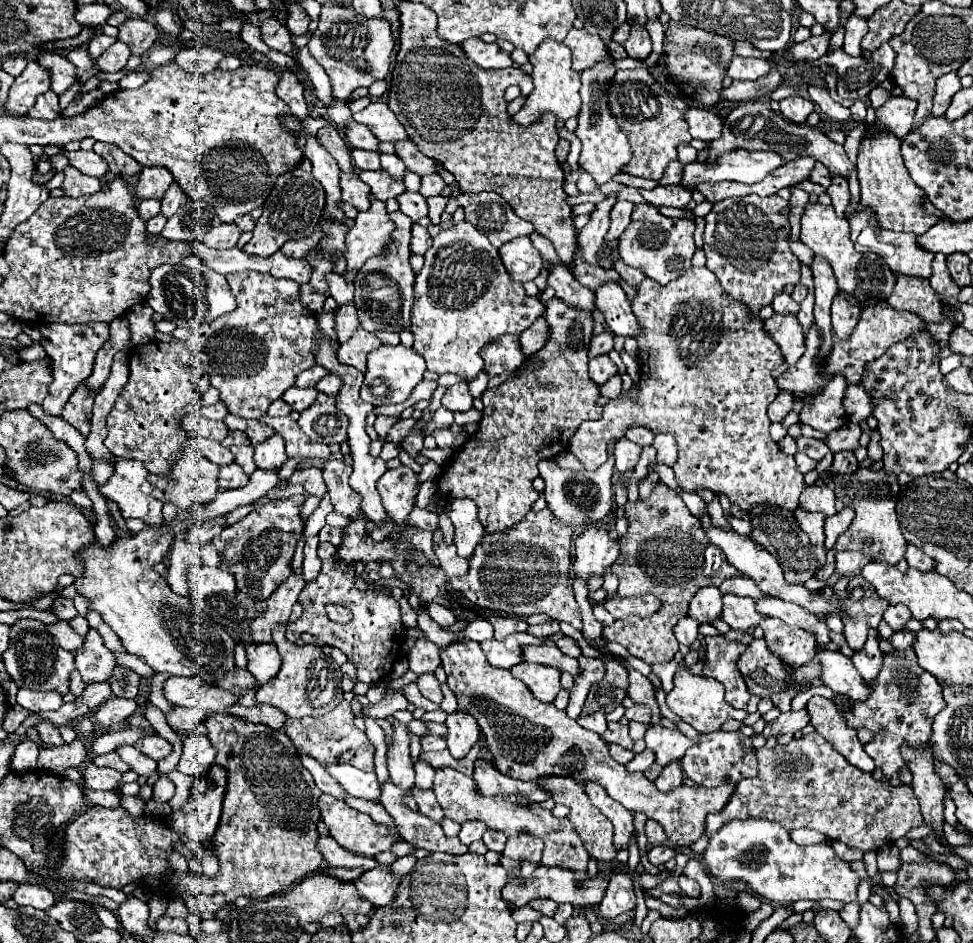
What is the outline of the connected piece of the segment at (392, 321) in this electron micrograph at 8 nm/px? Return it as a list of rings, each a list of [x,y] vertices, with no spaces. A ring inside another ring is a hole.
[[[399,210],[389,214],[389,218],[395,222],[395,230],[391,234],[391,242],[387,244],[385,256],[369,258],[361,270],[355,276],[355,306],[359,312],[359,322],[365,330],[389,330],[389,332],[401,332],[405,326],[411,326],[411,306],[413,306],[413,282],[415,272],[409,266],[409,238],[411,238],[411,226],[413,220]]]

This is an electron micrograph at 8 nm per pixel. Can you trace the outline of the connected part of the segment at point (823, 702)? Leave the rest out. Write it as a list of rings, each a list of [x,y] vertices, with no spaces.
[[[813,696],[807,704],[807,712],[811,716],[811,724],[815,730],[837,750],[841,756],[847,758],[853,766],[865,772],[873,772],[875,764],[869,754],[863,750],[863,744],[857,738],[857,732],[847,726],[845,718],[837,712],[835,704],[827,698]]]

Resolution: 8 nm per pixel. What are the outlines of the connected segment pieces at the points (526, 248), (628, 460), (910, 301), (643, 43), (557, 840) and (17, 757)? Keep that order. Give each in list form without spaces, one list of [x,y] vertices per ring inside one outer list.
[[[515,238],[499,248],[499,256],[515,282],[529,282],[535,280],[541,270],[541,256],[533,250],[529,238]]]
[[[623,438],[621,442],[615,444],[615,466],[619,472],[627,472],[627,470],[633,470],[635,464],[639,462],[639,456],[641,456],[641,446],[637,446],[635,442]]]
[[[895,274],[895,290],[887,302],[895,310],[915,312],[927,322],[937,322],[943,318],[943,304],[939,302],[937,294],[933,294],[933,288],[925,278]]]
[[[629,20],[629,24],[631,24],[631,34],[625,40],[623,48],[625,48],[625,52],[631,58],[645,60],[651,54],[651,38],[649,38],[649,32],[637,20]]]
[[[439,768],[437,770],[435,782],[433,782],[433,792],[445,812],[445,818],[455,820],[459,824],[467,822],[467,820],[481,820],[487,824],[487,828],[499,830],[505,836],[513,836],[513,834],[521,834],[521,832],[537,834],[545,842],[545,850],[543,850],[543,858],[541,858],[543,866],[561,866],[561,868],[569,868],[573,872],[578,872],[575,875],[577,885],[584,880],[586,876],[584,872],[589,864],[589,854],[587,854],[581,838],[577,838],[577,832],[575,832],[573,824],[569,822],[569,818],[555,818],[551,814],[551,810],[541,808],[537,802],[517,800],[517,798],[505,796],[505,794],[481,796],[481,794],[477,794],[477,786],[475,786],[473,778],[457,772],[455,768]]]
[[[25,740],[17,746],[13,758],[11,758],[11,768],[15,772],[25,772],[25,770],[33,770],[35,768],[35,762],[37,762],[37,756],[39,756],[39,746]]]

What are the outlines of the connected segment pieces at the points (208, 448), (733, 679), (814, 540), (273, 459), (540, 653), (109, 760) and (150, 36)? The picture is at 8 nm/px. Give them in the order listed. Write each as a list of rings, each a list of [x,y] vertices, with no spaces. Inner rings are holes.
[[[207,442],[205,448],[203,448],[203,456],[209,462],[217,464],[217,466],[223,466],[223,464],[231,464],[233,462],[233,454],[229,452],[229,448],[225,448],[219,442]]]
[[[721,634],[707,636],[705,644],[707,644],[707,660],[705,660],[701,676],[705,676],[705,678],[711,676],[711,678],[719,680],[727,690],[727,702],[733,708],[743,710],[747,706],[751,694],[745,686],[741,672],[737,670],[737,660],[741,658],[741,652],[747,650],[747,646],[741,642],[729,642]]]
[[[795,510],[795,518],[801,526],[803,532],[809,534],[809,540],[811,544],[823,544],[825,542],[825,534],[823,534],[823,520],[825,520],[825,514],[811,514],[811,512],[805,512],[805,510]]]
[[[279,434],[267,438],[261,442],[261,446],[255,448],[255,464],[261,470],[273,470],[279,472],[281,466],[285,464],[287,454],[285,454],[285,444],[281,442]]]
[[[541,642],[541,644],[523,646],[523,662],[537,662],[537,664],[553,666],[553,668],[559,668],[559,670],[569,672],[573,676],[579,674],[577,660],[561,654],[561,650],[553,642]]]
[[[109,752],[109,754],[103,754],[103,756],[97,756],[93,762],[95,762],[97,766],[107,766],[107,768],[113,768],[113,770],[119,770],[119,772],[127,772],[127,770],[131,770],[129,764],[121,762],[121,758],[117,758],[115,752]]]
[[[129,18],[125,24],[119,26],[119,40],[125,42],[131,48],[131,54],[137,56],[145,54],[157,40],[157,36],[159,30],[141,18]]]

